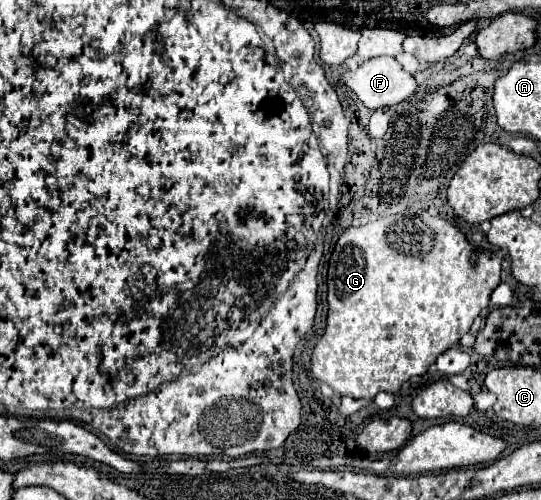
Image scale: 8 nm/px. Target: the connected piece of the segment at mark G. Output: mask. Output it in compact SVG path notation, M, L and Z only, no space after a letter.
M399 211L387 217L381 217L369 225L361 227L349 227L335 243L335 249L329 259L329 271L327 271L327 303L329 303L329 315L327 315L327 327L323 337L317 341L311 353L311 373L315 379L327 383L337 395L351 395L355 399L373 401L379 391L397 393L405 381L409 381L413 375L423 375L431 363L435 363L437 355L447 351L447 347L453 347L459 343L461 335L469 331L475 317L489 305L491 291L501 283L501 259L495 253L489 251L475 251L471 243L465 239L465 235L445 221L439 215L433 215L429 211Z

